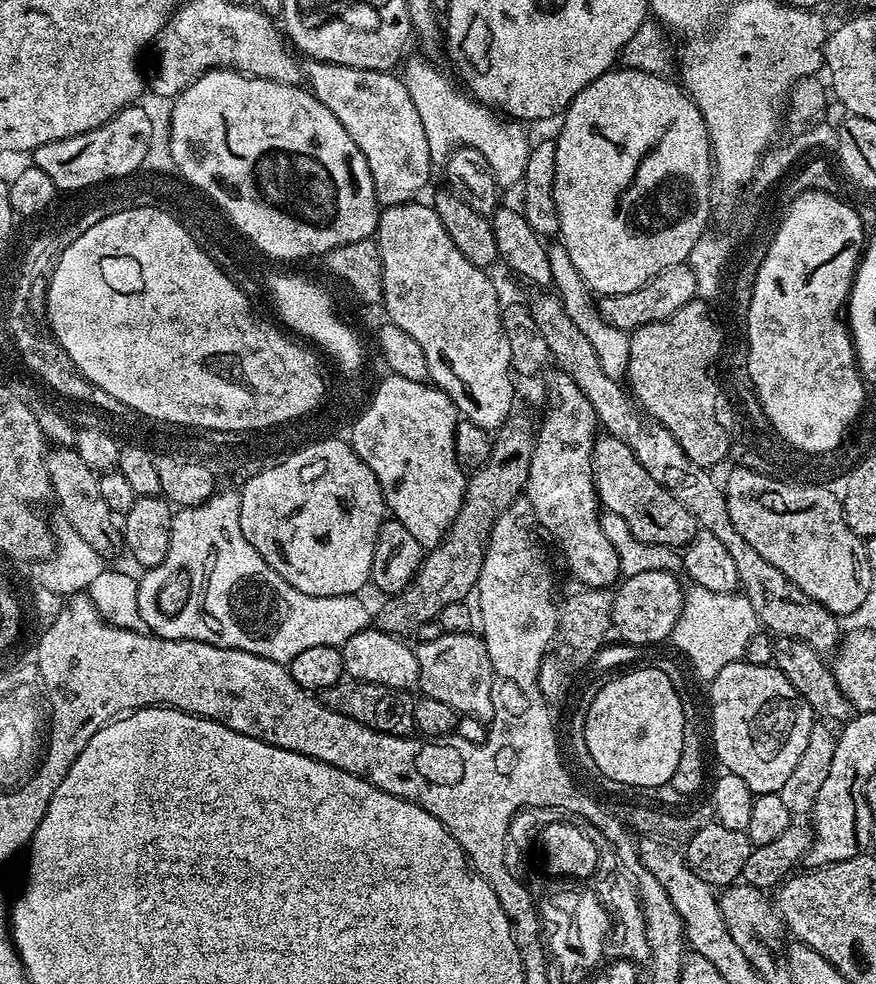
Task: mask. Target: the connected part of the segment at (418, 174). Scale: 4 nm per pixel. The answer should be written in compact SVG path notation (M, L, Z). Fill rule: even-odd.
M309 59L303 65L302 72L306 77L307 87L312 95L322 102L342 122L346 134L362 150L362 158L366 158L366 166L370 166L370 178L374 182L376 203L380 206L393 204L410 204L417 199L416 196L428 184L428 175L432 172L434 161L430 154L430 142L426 142L426 130L422 130L422 121L418 116L417 107L404 85L403 79L391 71L362 70L361 68L347 68L331 64L325 60Z

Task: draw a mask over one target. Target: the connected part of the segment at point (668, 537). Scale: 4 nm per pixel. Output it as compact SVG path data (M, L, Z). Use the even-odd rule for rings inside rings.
M604 434L599 437L592 451L592 476L596 480L596 494L607 511L626 518L626 526L636 538L647 544L665 544L673 550L683 549L690 543L698 531L694 514L670 494L634 458L634 450L618 438Z

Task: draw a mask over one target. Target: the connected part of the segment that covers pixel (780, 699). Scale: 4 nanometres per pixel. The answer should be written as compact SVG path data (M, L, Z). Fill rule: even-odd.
M737 662L726 666L710 682L712 688L712 744L727 771L738 774L753 794L779 792L792 773L814 723L812 707L780 672L779 667Z

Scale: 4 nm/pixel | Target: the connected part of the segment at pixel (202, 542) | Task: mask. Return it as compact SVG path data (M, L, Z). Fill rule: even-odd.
M220 490L196 508L179 509L172 518L170 546L166 550L166 558L162 558L162 562L158 562L158 566L147 569L143 575L144 577L141 578L140 585L138 585L130 575L106 568L91 582L88 598L108 624L114 625L116 628L129 629L131 632L145 633L148 631L151 635L162 637L163 640L197 640L213 644L219 648L237 648L243 652L258 654L262 658L270 658L282 665L287 665L294 658L298 658L298 654L302 654L302 650L310 650L310 646L343 646L347 640L354 638L354 634L358 634L370 624L370 613L362 606L362 602L359 601L356 594L350 596L311 596L310 594L302 594L302 590L294 590L294 586L290 586L290 582L283 580L263 560L258 554L258 550L254 550L254 546L250 546L250 542L246 542L240 525L240 494L236 490Z

